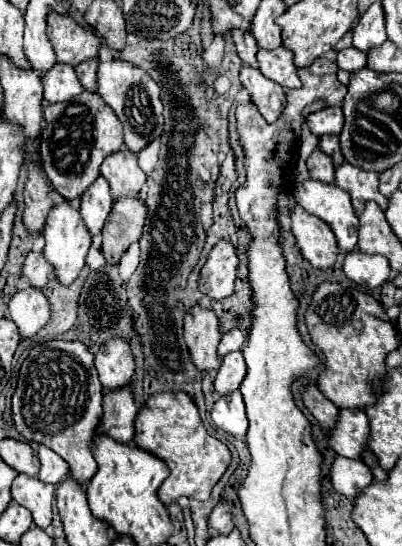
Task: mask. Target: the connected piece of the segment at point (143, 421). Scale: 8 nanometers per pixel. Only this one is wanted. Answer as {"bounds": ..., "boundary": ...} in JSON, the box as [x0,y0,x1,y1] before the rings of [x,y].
{"bounds":[133,393,231,505],"boundary":[[[153,393],[135,417],[133,441],[139,449],[143,447],[143,451],[167,463],[169,477],[157,491],[165,505],[177,501],[179,497],[207,501],[213,485],[221,479],[231,463],[231,451],[205,431],[199,411],[187,393]]]}

